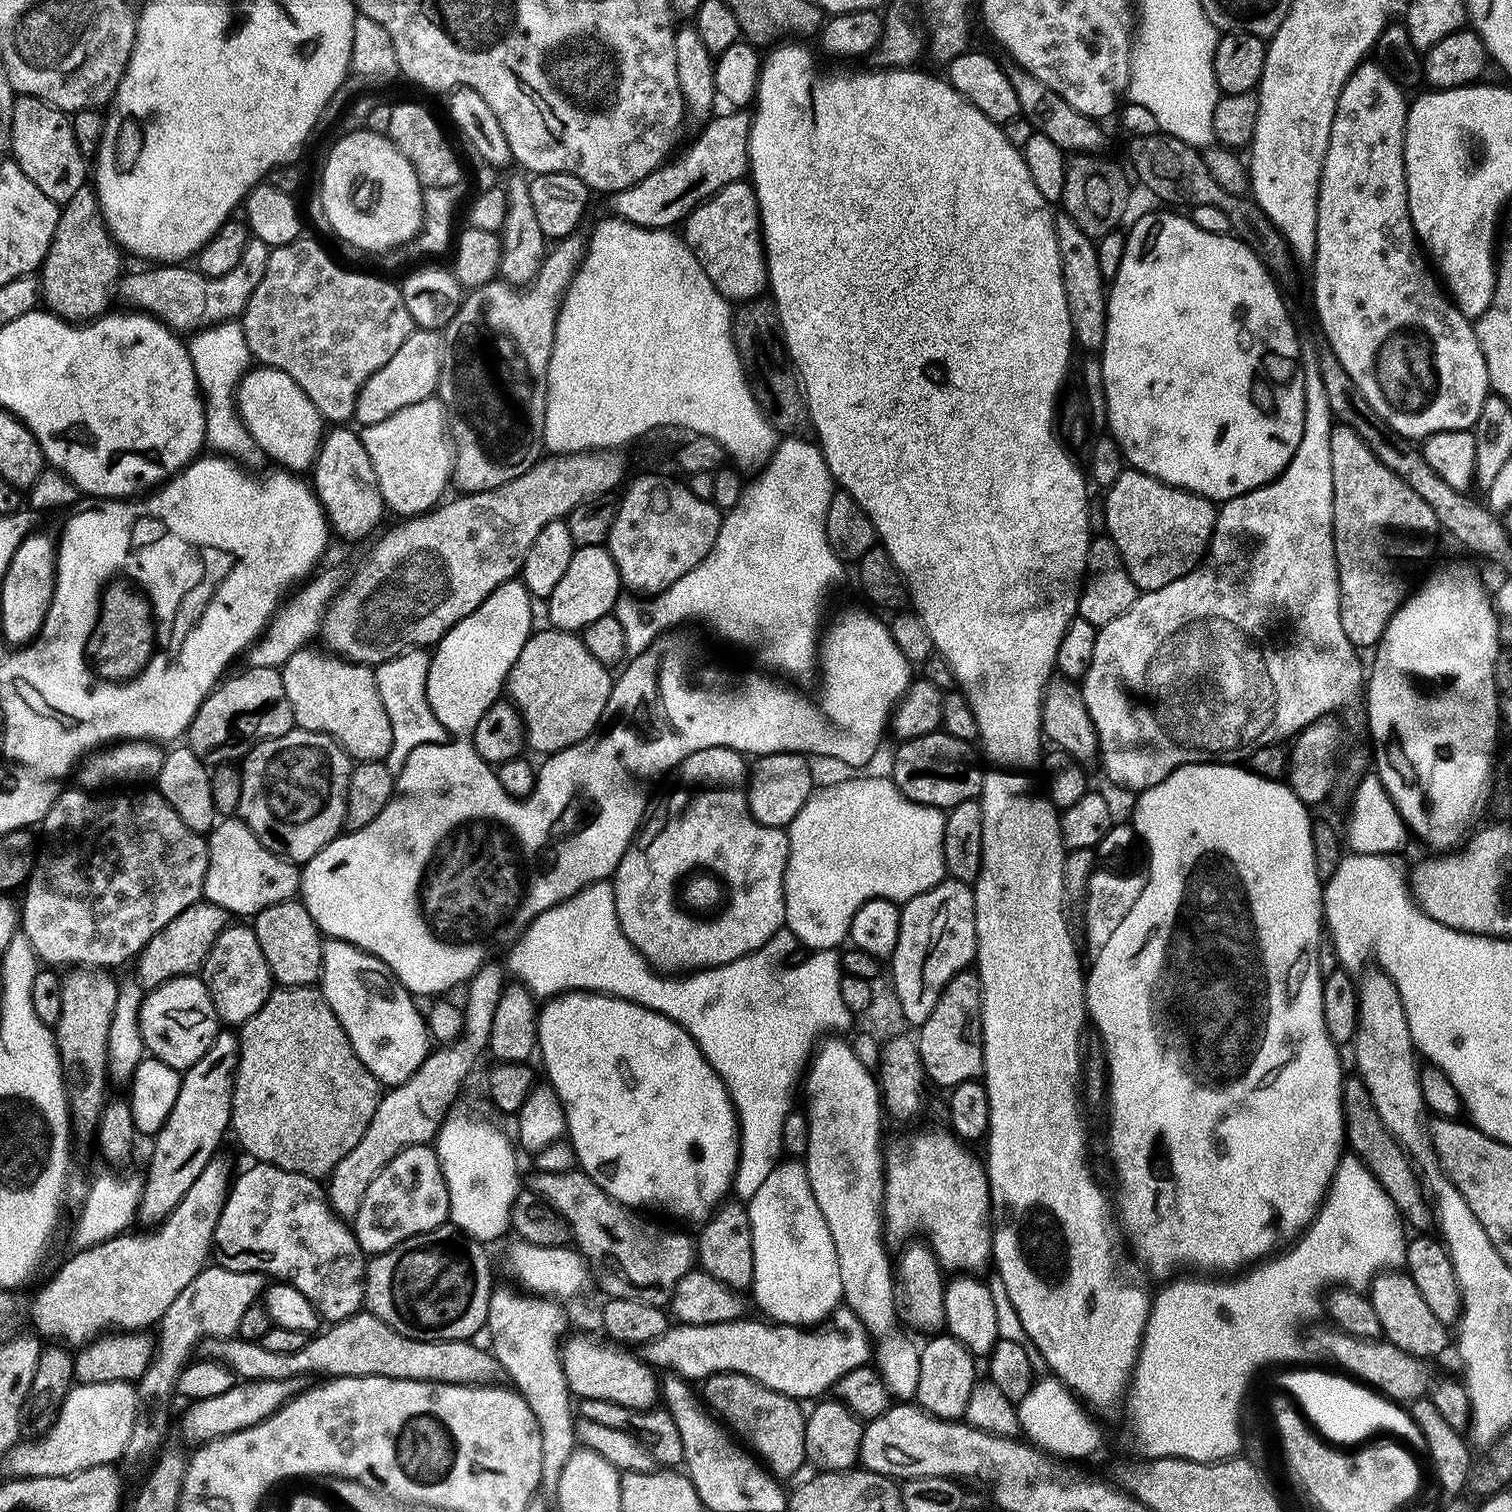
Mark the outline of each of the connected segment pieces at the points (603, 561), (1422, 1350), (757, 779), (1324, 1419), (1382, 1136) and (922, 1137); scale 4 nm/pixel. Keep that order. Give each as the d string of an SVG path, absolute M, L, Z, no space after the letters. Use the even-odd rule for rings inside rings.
M604 544L579 546L573 551L570 566L566 566L566 574L558 586L554 586L554 594L546 598L548 616L551 627L562 632L579 633L590 622L598 622L598 618L609 615L615 609L616 601L621 599L622 585L616 563Z
M1385 1270L1372 1277L1367 1289L1368 1301L1372 1303L1378 1322L1382 1322L1382 1336L1389 1344L1398 1346L1406 1354L1425 1362L1431 1356L1440 1356L1450 1348L1450 1332L1445 1324L1434 1318L1434 1310L1426 1306L1426 1298L1418 1294L1412 1277L1404 1270Z
M779 752L761 756L751 765L746 776L748 809L750 814L762 826L787 829L792 819L802 810L808 797L814 791L812 785L812 768L805 757L798 752Z
M1294 1370L1284 1373L1280 1378L1280 1384L1286 1388L1284 1389L1285 1393L1297 1403L1312 1426L1319 1428L1322 1425L1321 1433L1339 1445L1354 1446L1363 1443L1362 1440L1378 1430L1392 1432L1408 1440L1409 1442L1406 1442L1413 1449L1424 1448L1425 1436L1418 1429L1411 1415L1405 1409L1404 1411L1400 1409L1403 1407L1373 1389L1345 1375L1339 1375L1334 1376L1332 1373L1322 1370ZM1335 1409L1334 1414L1332 1411ZM1326 1410L1330 1412L1326 1412Z
M1352 1074L1344 1082L1344 1135L1349 1149L1365 1164L1386 1194L1394 1202L1401 1217L1409 1225L1420 1228L1416 1230L1431 1229L1434 1224L1434 1212L1426 1199L1424 1185L1404 1147L1390 1134L1372 1104L1370 1090L1361 1082L1359 1075Z
M920 1128L917 1132L908 1132L905 1136L900 1136L892 1145L885 1147L882 1152L882 1159L884 1162L884 1202L882 1205L882 1219L884 1222L884 1232L889 1237L900 1240L903 1236L910 1236L914 1232L920 1232L923 1228L928 1228L927 1243L930 1245L932 1252L936 1255L937 1260L940 1261L941 1269L948 1270L948 1268L956 1268L952 1270L963 1270L968 1274L979 1273L979 1268L989 1267L992 1260L992 1229L994 1227L992 1222L992 1199L988 1193L988 1174L986 1171L986 1164L983 1159L980 1160L971 1152L969 1145L961 1141L960 1137L953 1134L951 1131L945 1130L943 1132L940 1128Z

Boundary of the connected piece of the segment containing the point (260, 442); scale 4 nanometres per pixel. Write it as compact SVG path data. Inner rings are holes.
M253 367L240 377L234 399L240 421L259 451L261 448L270 459L280 463L277 465L297 474L307 473L311 469L316 463L316 455L320 453L326 421L314 402L310 402L306 390L302 390L290 374L282 374L282 370L277 368Z

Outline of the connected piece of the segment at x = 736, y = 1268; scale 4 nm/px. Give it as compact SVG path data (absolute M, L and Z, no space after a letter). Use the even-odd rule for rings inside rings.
M724 1202L703 1221L700 1237L695 1237L696 1259L699 1271L710 1274L718 1282L733 1290L751 1289L754 1278L754 1247L751 1241L748 1209L740 1202Z

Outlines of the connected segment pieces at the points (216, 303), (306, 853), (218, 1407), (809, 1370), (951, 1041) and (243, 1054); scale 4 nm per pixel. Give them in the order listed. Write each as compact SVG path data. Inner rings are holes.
M252 238L238 266L234 266L230 274L204 276L192 266L148 266L145 272L121 275L114 292L128 303L125 305L129 309L155 316L173 332L195 334L213 324L235 321L243 313L250 294L254 294L254 286L258 286L258 282L262 282L262 274L266 274L269 251L267 244Z
M293 730L275 736L273 740L262 740L255 745L243 757L242 771L240 777L242 778L242 798L240 799L240 806L238 809L239 819L243 820L244 824L251 832L259 838L262 846L266 846L272 852L278 853L279 856L286 857L297 866L307 864L310 858L314 858L314 854L318 854L325 846L327 846L337 836L341 835L342 829L345 827L344 815L346 814L346 802L348 801L348 787L350 786L350 778L352 777L352 770L354 767L353 757L349 756L344 751L344 745L339 740L335 740L333 736L328 736L324 732L306 732L303 730Z
M299 1379L294 1380L245 1380L233 1383L226 1394L214 1394L214 1398L193 1400L187 1405L184 1417L180 1420L180 1432L192 1446L207 1444L219 1436L246 1430L274 1414L286 1401L301 1391Z
M846 1306L837 1307L830 1319L819 1326L804 1327L781 1322L765 1322L763 1319L760 1319L761 1321L748 1319L741 1318L706 1326L677 1323L658 1338L643 1345L642 1359L644 1363L652 1365L653 1369L668 1368L664 1370L682 1376L689 1382L703 1382L719 1372L737 1372L749 1376L751 1380L770 1390L781 1392L783 1396L791 1396L797 1402L805 1402L804 1400L810 1399L811 1396L823 1397L825 1395L823 1392L827 1388L828 1391L835 1389L842 1374L865 1367L874 1356L874 1344L872 1348L873 1341L870 1339L868 1329Z
M965 970L952 976L940 988L940 997L924 1024L919 1025L920 1036L915 1037L920 1062L927 1079L941 1084L945 1090L962 1082L975 1080L984 1070L984 1046L980 1039L980 977Z
M312 986L306 988L277 987L270 994L270 998L266 998L266 1006L262 1006L262 1010L258 1010L258 1014L254 1014L254 1018L239 1025L238 1035L240 1037L240 1061L236 1071L236 1081L232 1087L232 1122L230 1125L231 1131L233 1133L236 1131L237 1142L253 1156L251 1158L253 1161L261 1164L273 1164L282 1170L294 1170L298 1174L307 1176L327 1177L366 1133L366 1128L374 1117L375 1108L382 1095L380 1081L374 1078L374 1074L370 1074L370 1070L366 1070L366 1066L358 1058L358 1054L354 1054L354 1050L350 1046L350 1038L346 1038L346 1030L342 1030L342 1022L338 1022L338 1018L334 1018L334 1010L330 1010L326 998Z

